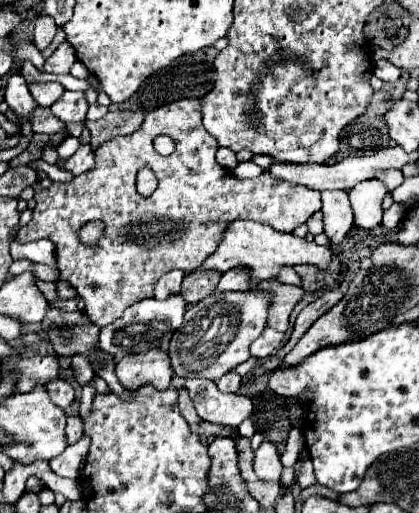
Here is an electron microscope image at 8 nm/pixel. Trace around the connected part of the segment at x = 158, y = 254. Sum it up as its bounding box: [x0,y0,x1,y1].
[16,98,320,328]

